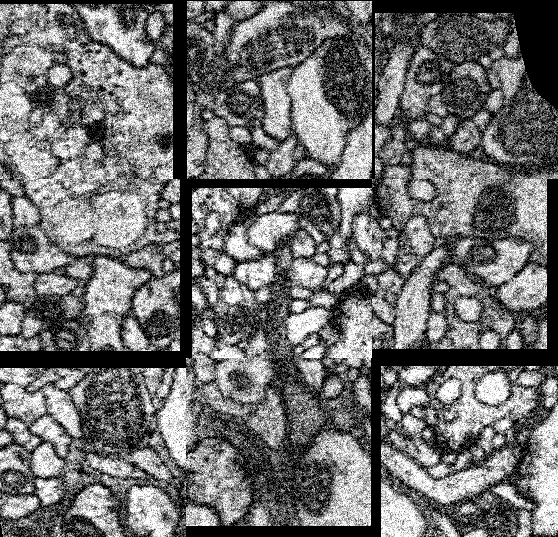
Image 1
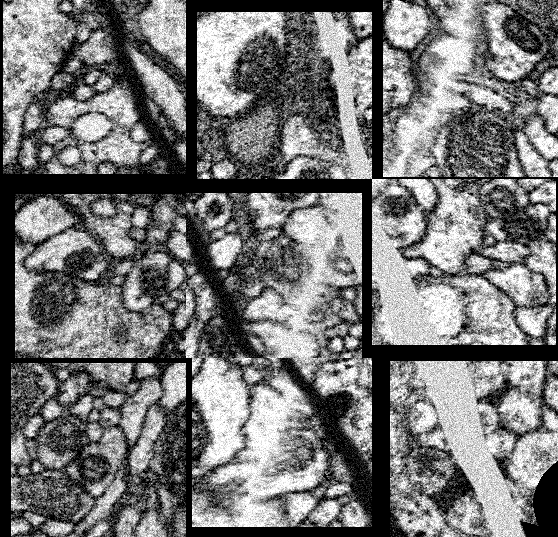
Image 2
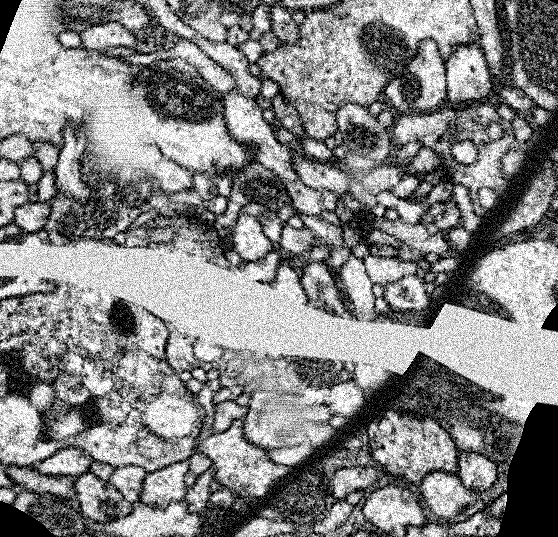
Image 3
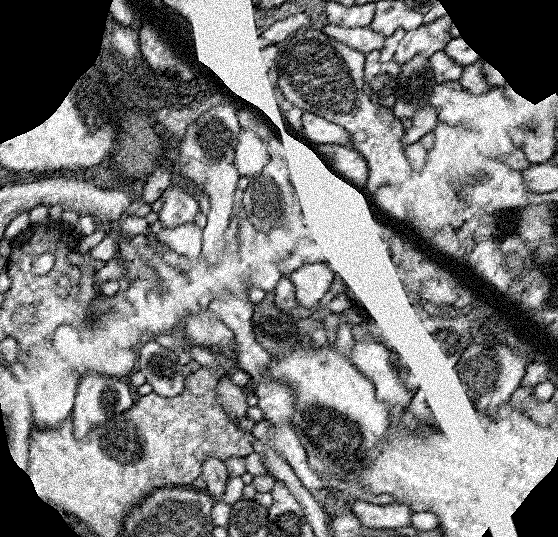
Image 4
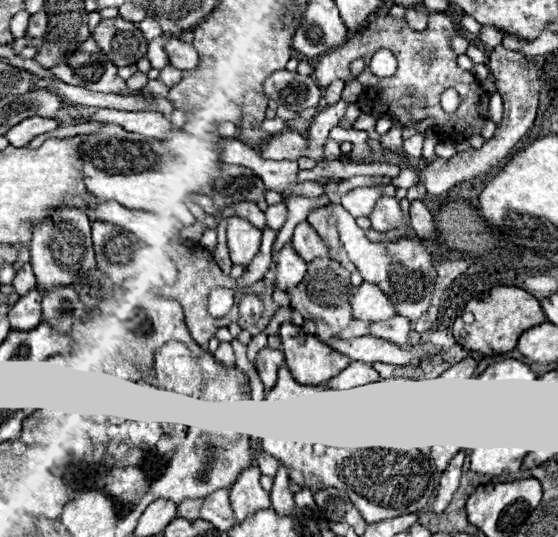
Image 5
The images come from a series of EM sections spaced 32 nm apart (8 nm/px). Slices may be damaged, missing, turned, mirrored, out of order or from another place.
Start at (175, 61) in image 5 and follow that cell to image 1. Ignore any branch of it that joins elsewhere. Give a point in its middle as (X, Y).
(466, 138)

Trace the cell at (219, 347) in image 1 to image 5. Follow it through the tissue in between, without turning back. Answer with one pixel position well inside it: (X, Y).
(371, 304)

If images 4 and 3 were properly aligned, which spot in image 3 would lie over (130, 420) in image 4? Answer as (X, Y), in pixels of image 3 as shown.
(383, 71)

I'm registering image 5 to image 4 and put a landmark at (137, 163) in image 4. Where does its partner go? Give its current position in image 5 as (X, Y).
(449, 218)

